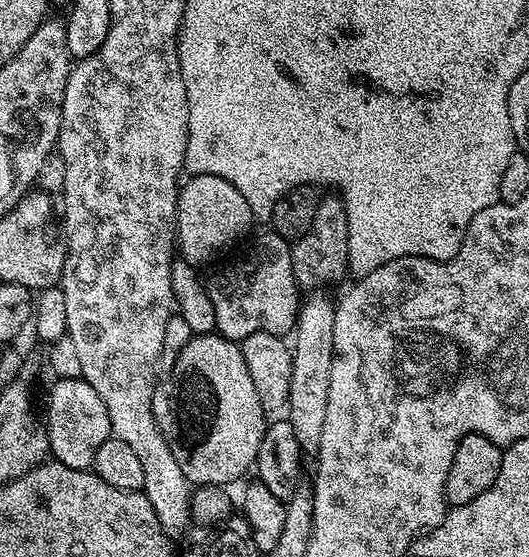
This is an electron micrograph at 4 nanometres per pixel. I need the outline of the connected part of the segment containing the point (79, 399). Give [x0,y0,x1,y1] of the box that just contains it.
[46,376,112,470]

